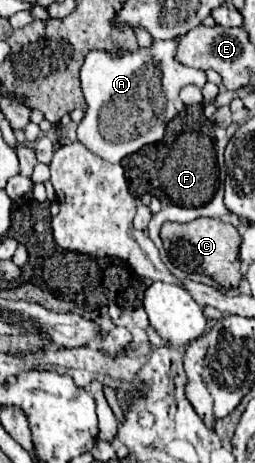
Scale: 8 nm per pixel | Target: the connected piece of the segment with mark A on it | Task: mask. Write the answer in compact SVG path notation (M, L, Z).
M177 38L153 40L149 48L137 48L135 52L89 52L81 68L81 90L87 110L77 128L79 142L111 164L119 164L125 156L139 152L143 146L159 142L165 136L167 124L177 114L173 102L177 100L179 90L185 84L203 88L207 82L203 70L185 68L175 54Z

